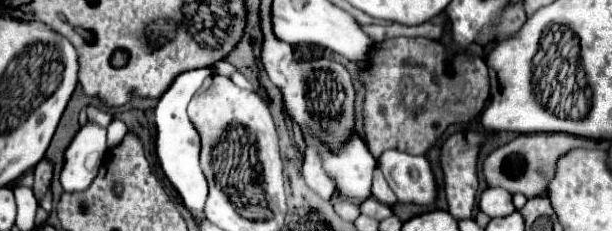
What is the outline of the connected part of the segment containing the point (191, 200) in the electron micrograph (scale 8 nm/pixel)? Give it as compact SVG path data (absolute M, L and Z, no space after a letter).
M200 68L200 70L188 70L184 74L178 74L172 86L160 96L160 102L154 110L154 122L156 122L156 154L158 162L170 180L170 184L178 190L184 206L190 212L200 212L204 208L206 196L208 196L208 184L206 178L200 170L198 164L198 154L200 154L200 138L198 132L194 130L192 122L188 120L186 106L198 86L202 86L204 78L212 74L212 68Z

